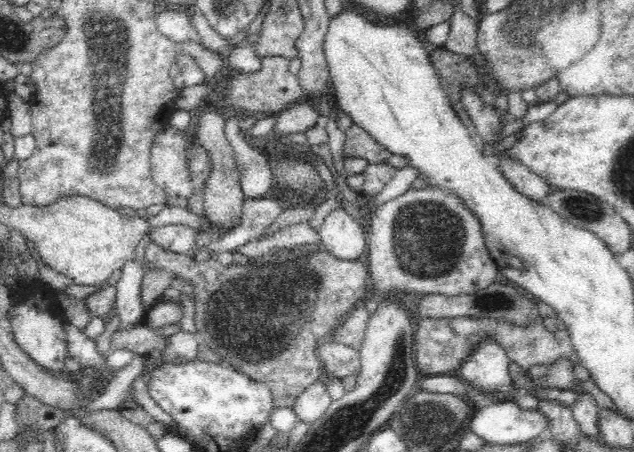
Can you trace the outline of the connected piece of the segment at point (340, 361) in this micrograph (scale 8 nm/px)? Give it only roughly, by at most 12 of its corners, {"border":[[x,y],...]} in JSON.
{"border":[[329,341],[318,357],[339,378],[357,376],[360,353]]}

